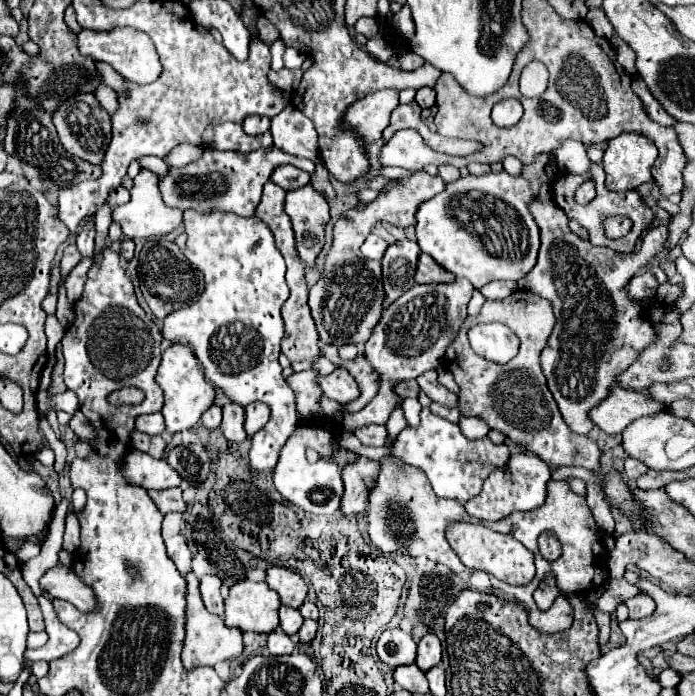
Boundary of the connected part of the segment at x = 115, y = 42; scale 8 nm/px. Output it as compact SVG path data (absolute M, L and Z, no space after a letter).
M112 28L110 32L98 32L98 30L82 30L78 34L78 50L82 50L86 56L92 56L96 62L110 64L126 82L132 84L148 84L154 82L160 72L162 64L158 60L156 48L148 34L138 32L136 28Z

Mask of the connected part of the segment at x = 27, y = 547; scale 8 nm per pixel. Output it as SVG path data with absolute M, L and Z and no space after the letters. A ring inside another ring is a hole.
M28 541L16 553L16 558L20 561L26 561L36 557L40 553L41 545L39 542Z

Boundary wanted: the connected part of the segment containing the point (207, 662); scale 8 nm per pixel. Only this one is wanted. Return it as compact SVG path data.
M188 572L186 576L186 638L184 638L184 648L182 648L182 662L186 670L192 670L196 666L214 666L216 662L236 658L242 654L244 644L242 644L242 632L238 628L228 628L220 616L214 616L206 610L200 598L198 590L198 578L194 572Z

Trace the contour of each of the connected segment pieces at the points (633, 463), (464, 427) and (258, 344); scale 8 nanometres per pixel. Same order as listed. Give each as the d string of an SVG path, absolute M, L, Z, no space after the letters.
M626 458L626 470L624 470L624 474L626 474L626 478L630 480L630 482L634 482L636 478L640 478L642 474L646 474L648 472L648 466L644 464L644 462L640 462L640 460L636 460L636 458Z
M462 416L460 418L460 430L462 430L462 434L466 436L466 438L470 438L470 440L476 440L476 438L484 438L486 434L488 434L488 424L484 422L484 420L480 420L480 418L476 418L476 416Z
M186 210L184 224L188 234L184 254L204 274L204 292L192 306L172 312L164 320L162 334L172 342L184 340L190 346L194 346L194 354L198 354L206 378L218 388L222 388L233 402L238 402L243 408L256 400L266 402L270 406L272 416L268 424L264 426L264 430L258 430L258 434L252 438L250 468L254 472L274 470L282 446L296 430L300 420L296 412L294 392L288 386L286 378L282 376L282 366L278 362L280 340L284 336L284 320L280 316L280 308L288 296L288 286L284 280L284 272L286 272L284 258L274 244L272 232L256 216L244 218L238 214L224 214L224 212L202 214L196 210Z

